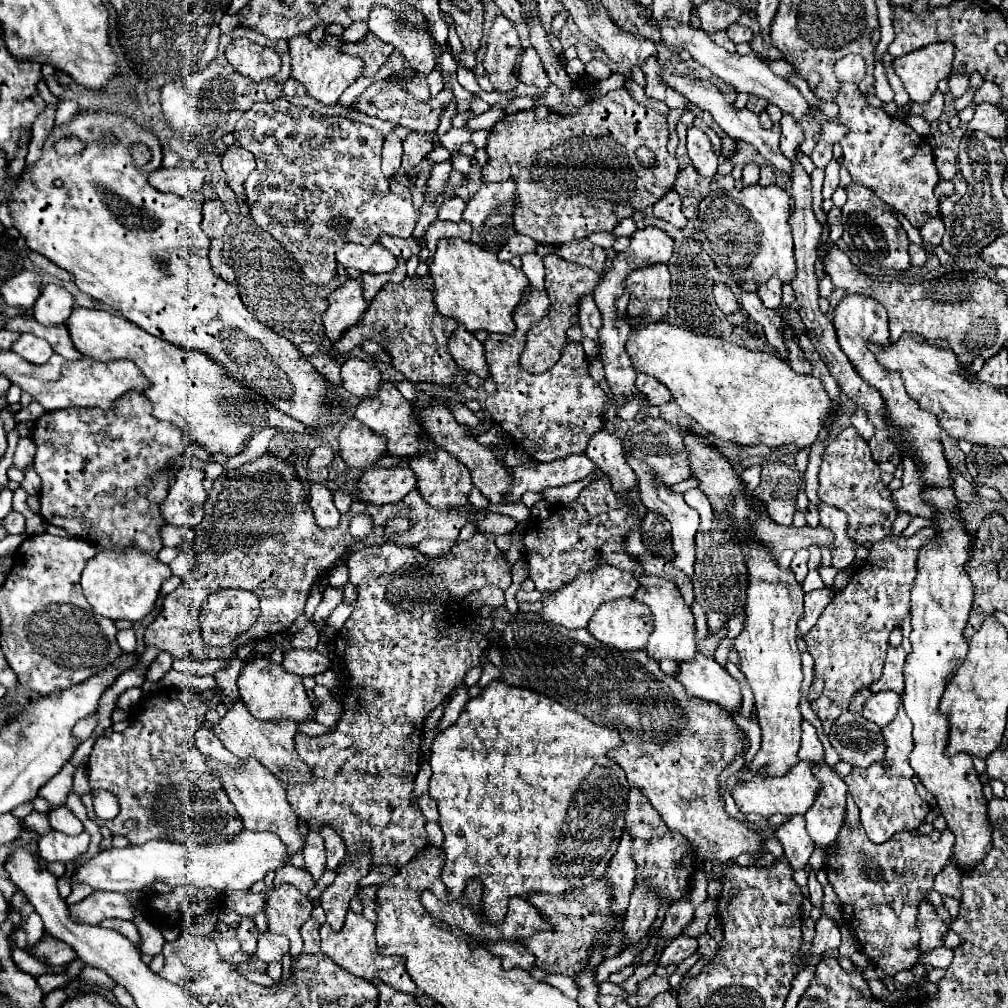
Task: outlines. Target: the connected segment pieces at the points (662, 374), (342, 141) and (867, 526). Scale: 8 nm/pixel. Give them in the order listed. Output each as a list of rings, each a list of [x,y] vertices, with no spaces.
[[[653,322],[649,326],[639,324],[637,332],[633,332],[627,340],[627,354],[635,372],[645,372],[661,380],[673,394],[679,408],[719,440],[731,440],[741,446],[767,444],[775,448],[795,444],[799,448],[809,448],[813,442],[817,442],[821,428],[831,430],[843,414],[841,404],[827,396],[819,378],[811,374],[797,374],[779,356],[753,352],[745,346],[723,342],[721,338],[705,334],[695,334],[669,322]]]
[[[277,98],[273,102],[257,102],[251,106],[251,110],[247,110],[243,114],[243,118],[237,122],[235,126],[235,140],[245,148],[249,150],[253,156],[255,156],[255,162],[257,162],[257,168],[255,172],[245,180],[245,196],[247,196],[247,206],[251,210],[251,216],[253,220],[265,220],[265,230],[283,244],[283,248],[297,260],[299,268],[305,272],[305,276],[309,280],[313,280],[315,284],[325,284],[329,282],[333,276],[335,276],[335,270],[337,270],[337,260],[335,260],[335,252],[341,248],[341,244],[345,242],[355,242],[355,244],[373,244],[377,242],[379,234],[385,232],[385,234],[391,234],[391,236],[401,236],[401,238],[409,238],[415,224],[417,224],[417,218],[419,218],[419,212],[413,208],[411,202],[405,202],[401,198],[397,198],[391,190],[389,190],[389,178],[383,176],[381,172],[381,146],[383,146],[383,140],[385,136],[369,126],[369,124],[363,124],[363,122],[353,122],[353,120],[347,120],[347,118],[337,118],[337,116],[325,116],[325,114],[319,114],[319,112],[313,112],[309,108],[303,108],[303,106],[295,106],[291,104],[289,100],[285,98]]]
[[[853,426],[841,430],[825,448],[819,470],[819,498],[849,514],[849,536],[857,544],[877,542],[889,534],[895,520],[895,506],[889,488],[881,482],[877,462],[871,458],[869,444]]]

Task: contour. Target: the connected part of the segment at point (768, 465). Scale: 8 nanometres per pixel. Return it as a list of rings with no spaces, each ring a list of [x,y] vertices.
[[[765,460],[761,468],[761,484],[753,490],[753,496],[767,504],[765,508],[773,522],[789,526],[793,522],[797,494],[801,490],[803,476],[799,470],[783,462]]]

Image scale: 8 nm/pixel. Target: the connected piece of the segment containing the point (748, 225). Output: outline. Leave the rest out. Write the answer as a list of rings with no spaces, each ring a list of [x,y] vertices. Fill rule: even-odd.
[[[753,184],[729,192],[717,190],[701,202],[701,212],[693,218],[693,228],[697,230],[701,248],[709,252],[725,276],[733,276],[741,282],[755,280],[759,284],[771,276],[781,278],[781,282],[791,282],[795,276],[793,238],[787,224],[791,204],[789,194],[777,184],[767,188]]]

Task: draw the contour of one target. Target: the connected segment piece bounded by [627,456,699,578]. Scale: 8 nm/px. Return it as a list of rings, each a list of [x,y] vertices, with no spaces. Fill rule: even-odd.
[[[627,456],[627,464],[635,470],[637,480],[639,480],[639,492],[641,492],[641,500],[643,504],[653,510],[653,512],[661,512],[669,522],[671,522],[671,538],[673,538],[673,550],[675,550],[675,558],[671,560],[671,564],[679,570],[683,570],[689,578],[693,578],[693,566],[695,566],[695,534],[699,530],[699,514],[697,510],[689,508],[683,500],[681,494],[673,494],[665,484],[657,482],[653,472],[649,470],[649,466],[641,460],[635,460],[631,456]]]

